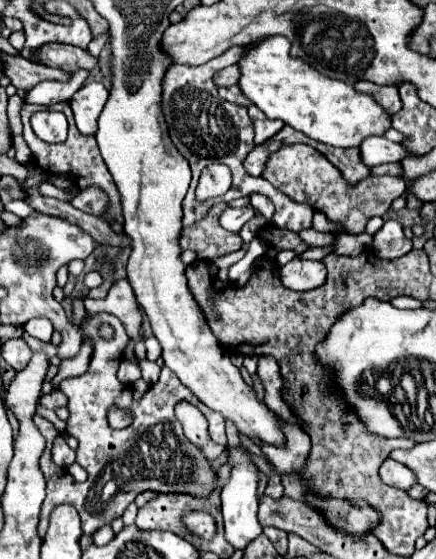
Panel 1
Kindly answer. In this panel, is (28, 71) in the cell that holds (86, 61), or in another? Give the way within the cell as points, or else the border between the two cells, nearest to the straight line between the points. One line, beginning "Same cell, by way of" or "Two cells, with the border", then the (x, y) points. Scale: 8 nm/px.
Two cells, with the border (31, 57), (31, 59), (38, 61), (40, 64), (43, 64), (44, 66), (57, 68), (72, 74)

